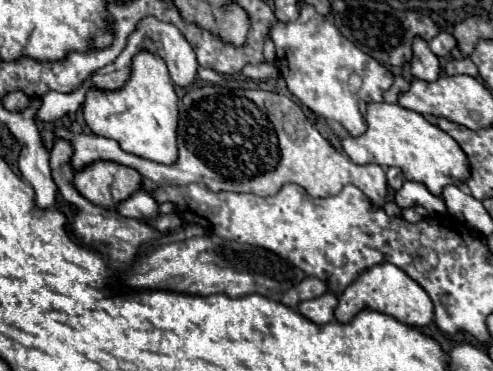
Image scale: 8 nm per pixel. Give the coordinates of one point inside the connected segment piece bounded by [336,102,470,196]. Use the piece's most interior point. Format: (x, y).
(398, 137)

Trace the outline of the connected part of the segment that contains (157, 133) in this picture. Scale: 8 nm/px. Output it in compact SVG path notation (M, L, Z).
M140 50L130 64L130 76L118 90L90 88L82 104L82 114L88 128L104 138L112 138L124 152L140 158L172 164L178 158L176 126L178 126L178 96L168 76L164 60L148 50Z

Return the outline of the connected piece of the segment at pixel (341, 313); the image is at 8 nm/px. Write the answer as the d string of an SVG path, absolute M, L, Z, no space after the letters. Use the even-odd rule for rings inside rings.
M376 264L362 272L340 296L340 304L336 308L336 320L338 322L350 322L360 310L376 310L382 314L388 314L402 324L422 328L428 326L434 318L434 306L430 296L424 292L420 284L416 284L404 270L396 268L394 264Z

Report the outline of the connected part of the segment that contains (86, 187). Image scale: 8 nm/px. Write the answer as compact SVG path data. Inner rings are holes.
M96 160L74 172L74 188L90 202L114 208L142 186L142 176L128 166L110 160Z

